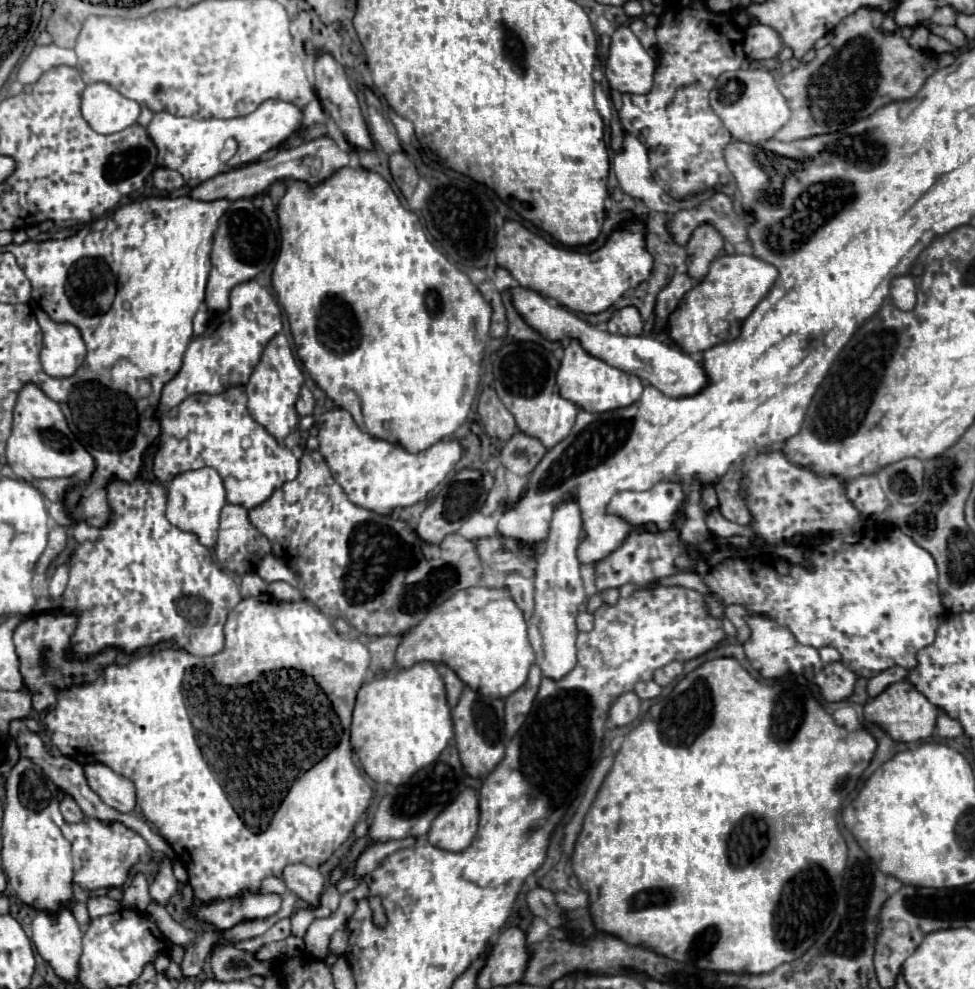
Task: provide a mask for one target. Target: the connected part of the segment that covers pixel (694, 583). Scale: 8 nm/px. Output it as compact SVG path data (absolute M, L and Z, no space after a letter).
M676 573L676 575L668 577L668 579L660 579L658 583L660 583L660 585L664 585L664 587L680 585L680 587L694 589L694 591L700 591L700 593L710 593L710 589L704 585L704 581L702 581L696 573Z

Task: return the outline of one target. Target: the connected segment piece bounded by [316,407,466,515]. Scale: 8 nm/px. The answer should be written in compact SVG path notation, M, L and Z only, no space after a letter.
M340 407L326 411L316 425L320 441L318 451L324 455L336 483L342 485L352 503L376 511L378 515L392 515L394 509L404 509L424 501L426 495L446 479L466 451L458 439L448 439L434 443L422 453L410 453L398 443L360 431L352 415Z

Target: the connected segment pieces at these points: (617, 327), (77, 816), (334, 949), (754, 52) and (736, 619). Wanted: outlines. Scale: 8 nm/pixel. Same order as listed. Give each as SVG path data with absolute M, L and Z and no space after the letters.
M624 307L614 311L614 315L608 321L608 331L610 333L620 333L620 335L640 335L642 333L642 317L636 307Z
M66 795L66 797L62 799L62 803L60 803L60 811L62 811L64 821L68 821L68 823L78 823L78 821L84 819L82 809L78 807L78 803L76 803L70 795Z
M336 931L330 939L330 953L334 955L344 955L346 953L346 947L348 947L348 937L344 931Z
M754 23L746 29L744 37L744 53L746 59L772 59L780 53L782 49L782 39L778 33L762 23Z
M728 605L726 607L726 617L734 623L734 627L744 627L744 617L748 615L748 609L740 605Z

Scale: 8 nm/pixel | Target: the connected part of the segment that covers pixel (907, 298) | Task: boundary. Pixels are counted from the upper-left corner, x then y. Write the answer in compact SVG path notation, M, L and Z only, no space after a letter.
M910 275L896 277L892 281L890 295L892 295L898 309L910 311L914 307L914 303L916 303L916 283L914 283L914 279Z

